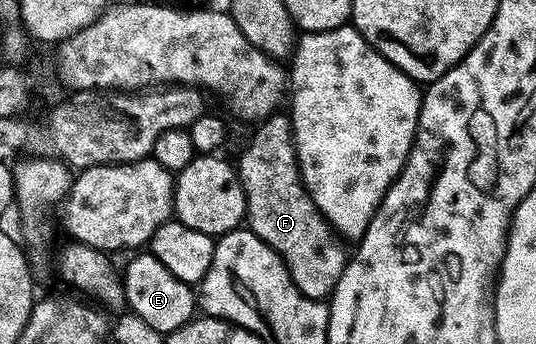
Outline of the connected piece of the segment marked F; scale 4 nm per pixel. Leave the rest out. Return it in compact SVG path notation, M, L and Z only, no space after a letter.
M273 114L255 125L256 133L240 156L238 175L248 207L246 224L280 255L290 278L294 278L294 286L306 298L327 301L350 256L347 251L344 253L345 245L304 188L296 161L292 122L287 115L280 115Z

